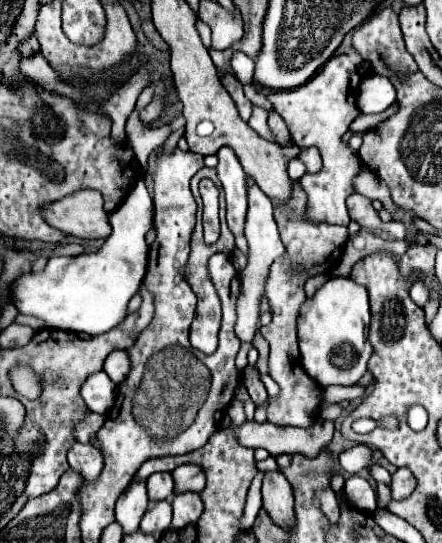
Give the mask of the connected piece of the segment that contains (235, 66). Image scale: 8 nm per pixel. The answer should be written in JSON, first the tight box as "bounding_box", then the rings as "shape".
{"bounding_box":[232,53,254,85],"shape":[[[236,53],[236,55],[234,55],[234,59],[232,59],[232,73],[236,75],[236,79],[238,79],[242,85],[248,85],[248,83],[252,83],[254,61],[252,61],[248,55]]]}

